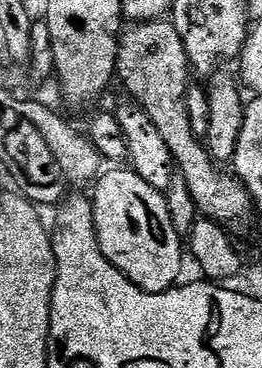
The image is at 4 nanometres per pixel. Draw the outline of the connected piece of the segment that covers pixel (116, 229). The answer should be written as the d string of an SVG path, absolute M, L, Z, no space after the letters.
M107 170L98 176L93 187L95 232L101 253L130 283L135 283L142 291L161 293L171 290L180 282L185 243L173 229L164 192L141 181L141 177L133 170Z

